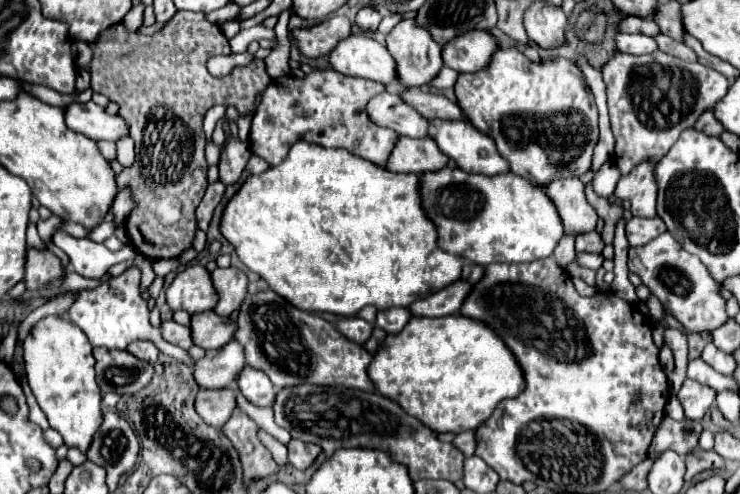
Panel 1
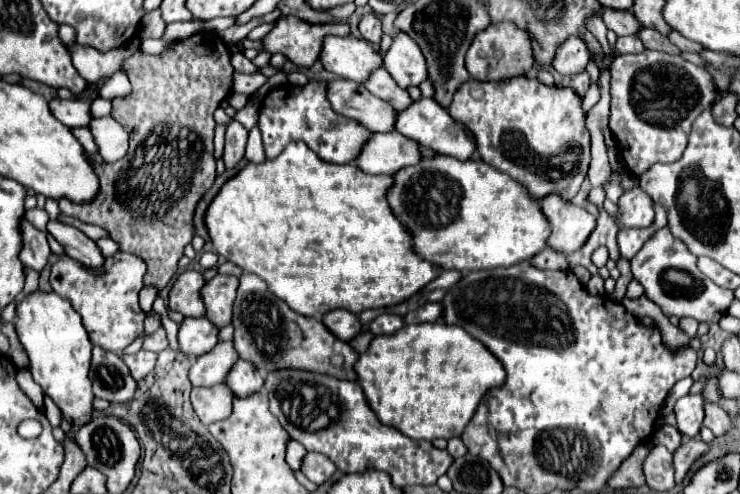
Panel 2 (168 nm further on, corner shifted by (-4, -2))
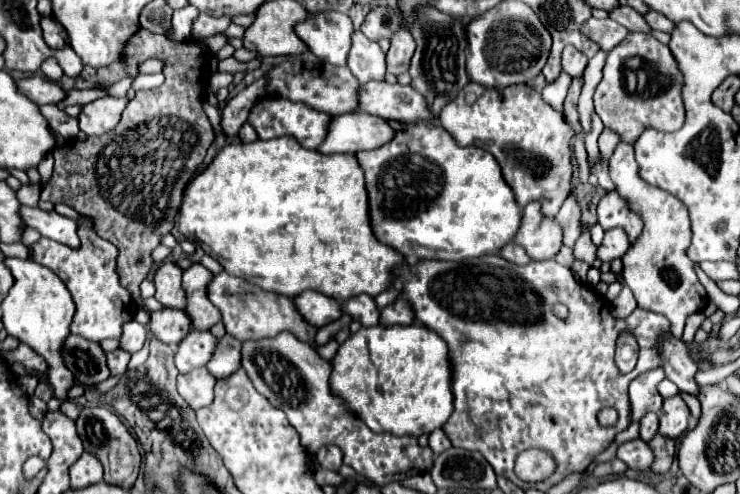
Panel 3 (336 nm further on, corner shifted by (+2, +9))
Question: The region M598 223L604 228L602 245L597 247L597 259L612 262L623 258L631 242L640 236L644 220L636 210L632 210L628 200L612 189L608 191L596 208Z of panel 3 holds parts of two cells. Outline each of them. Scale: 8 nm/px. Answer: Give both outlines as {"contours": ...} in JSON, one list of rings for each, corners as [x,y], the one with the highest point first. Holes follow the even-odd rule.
{"contours":[[[[616,188],[608,191],[600,199],[596,211],[597,222],[604,230],[621,227],[621,229],[625,229],[630,242],[635,241],[642,233],[644,228],[642,216],[636,210],[632,210],[628,200],[619,195]]],[[[621,227],[607,229],[602,245],[597,247],[597,259],[612,262],[616,258],[623,258],[630,245],[631,242],[625,229],[621,229]]]]}

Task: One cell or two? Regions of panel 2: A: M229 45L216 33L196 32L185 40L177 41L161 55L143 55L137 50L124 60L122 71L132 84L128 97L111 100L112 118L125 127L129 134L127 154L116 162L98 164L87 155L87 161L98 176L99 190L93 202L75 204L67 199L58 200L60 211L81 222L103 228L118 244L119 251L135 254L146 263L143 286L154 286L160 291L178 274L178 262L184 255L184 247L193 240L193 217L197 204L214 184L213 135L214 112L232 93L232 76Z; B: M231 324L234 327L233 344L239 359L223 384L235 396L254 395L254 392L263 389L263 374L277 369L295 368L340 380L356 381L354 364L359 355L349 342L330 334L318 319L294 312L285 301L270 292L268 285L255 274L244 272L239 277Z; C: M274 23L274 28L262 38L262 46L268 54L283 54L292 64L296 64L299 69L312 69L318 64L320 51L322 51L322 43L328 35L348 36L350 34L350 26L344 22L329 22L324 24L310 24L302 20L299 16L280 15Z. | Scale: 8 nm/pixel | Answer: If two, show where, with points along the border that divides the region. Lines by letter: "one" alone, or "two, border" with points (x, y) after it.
A: one
B: two, border (239, 359), (248, 360), (262, 374)
C: one

